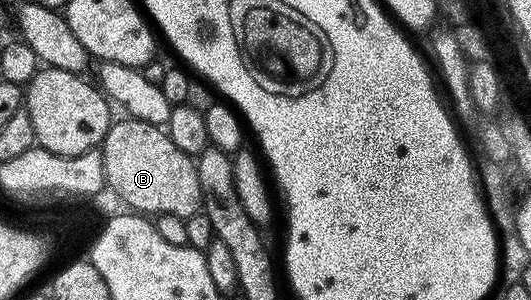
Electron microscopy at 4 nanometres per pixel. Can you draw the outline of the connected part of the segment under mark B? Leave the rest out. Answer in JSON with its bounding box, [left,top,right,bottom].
[99,117,202,219]

